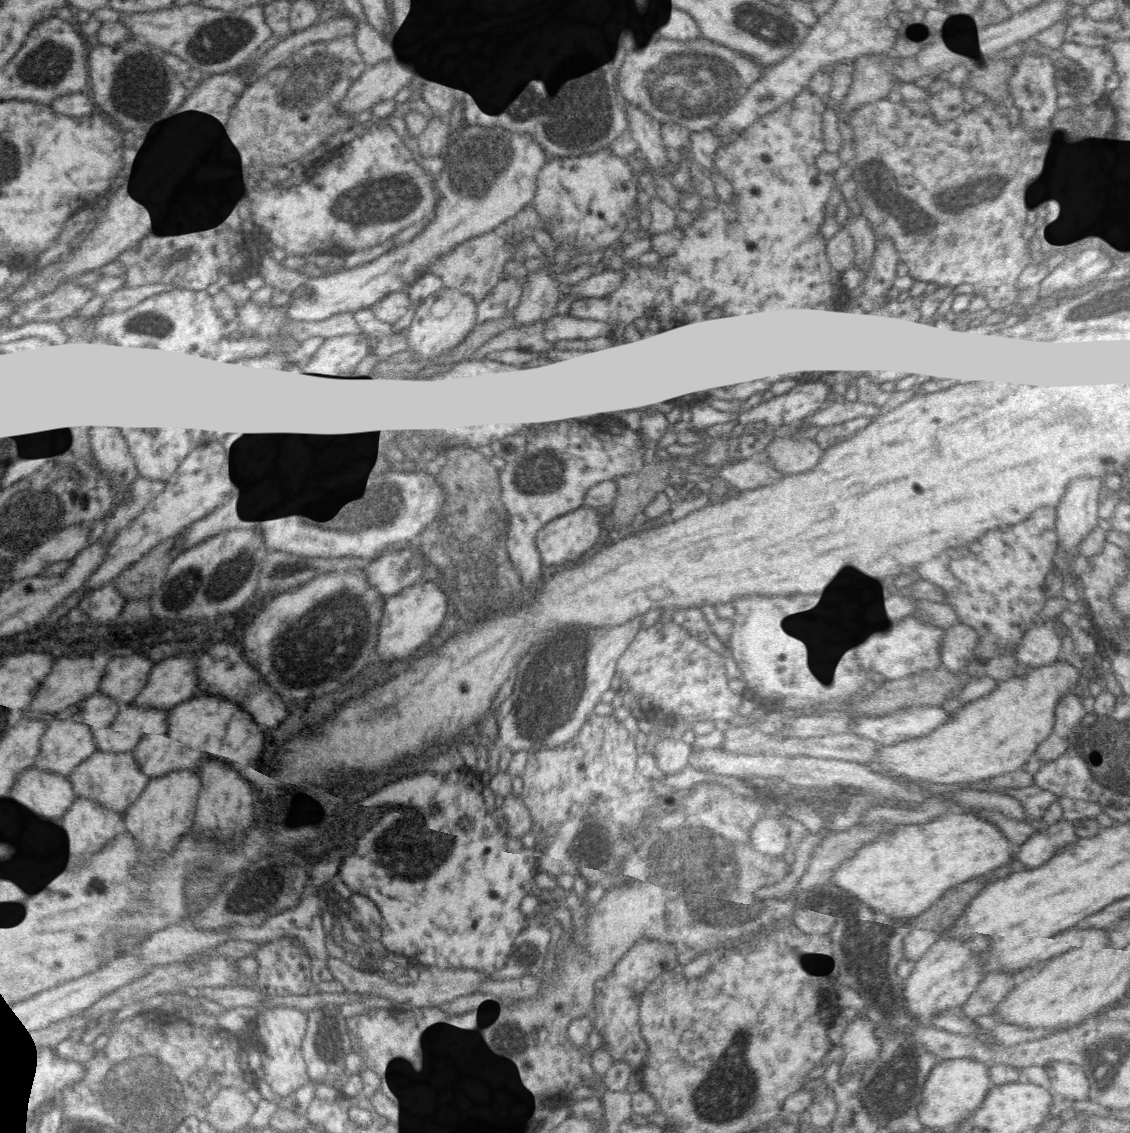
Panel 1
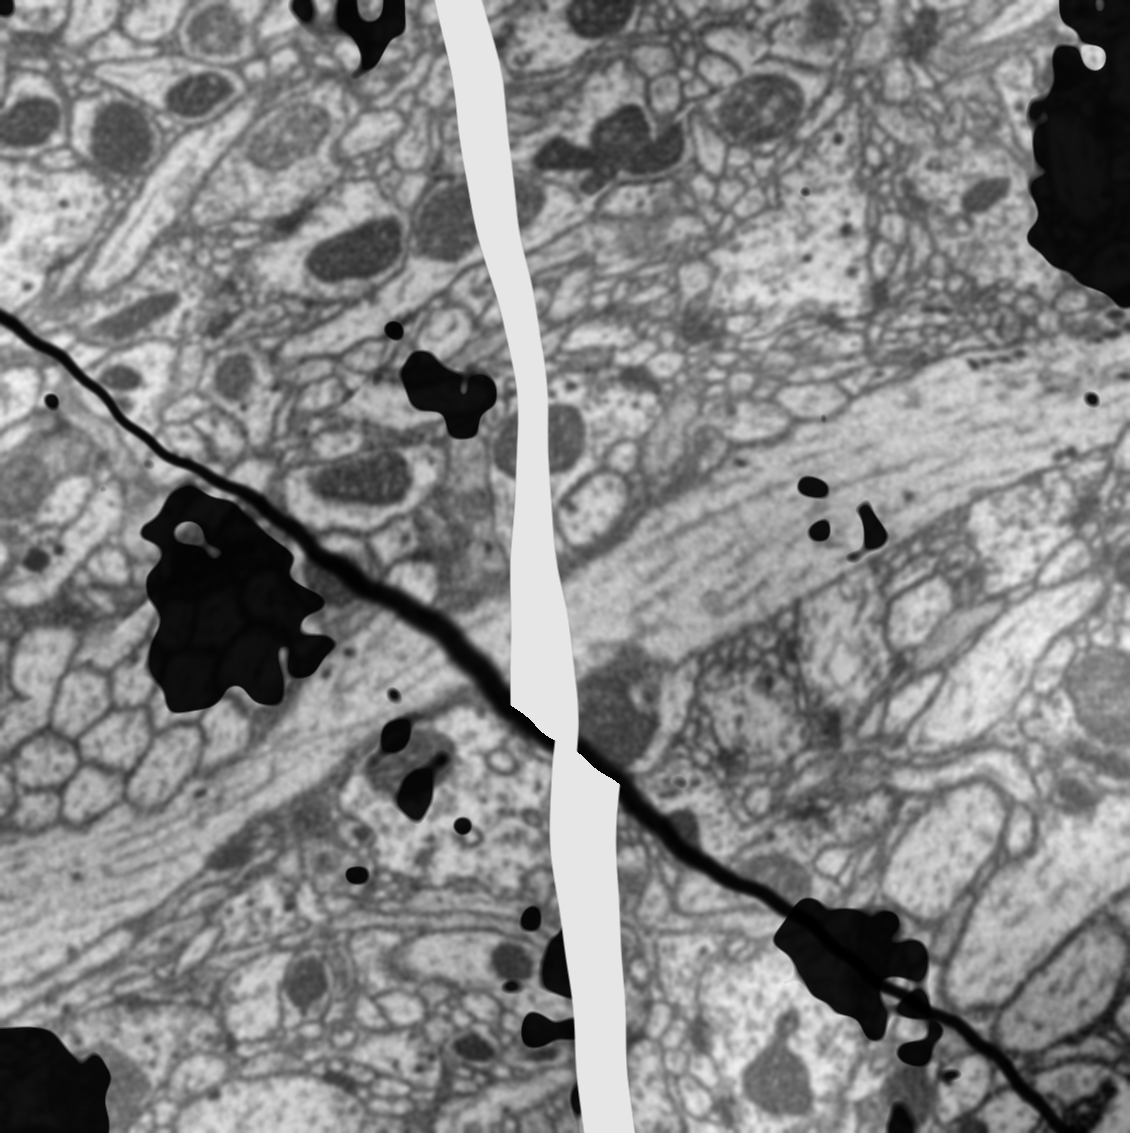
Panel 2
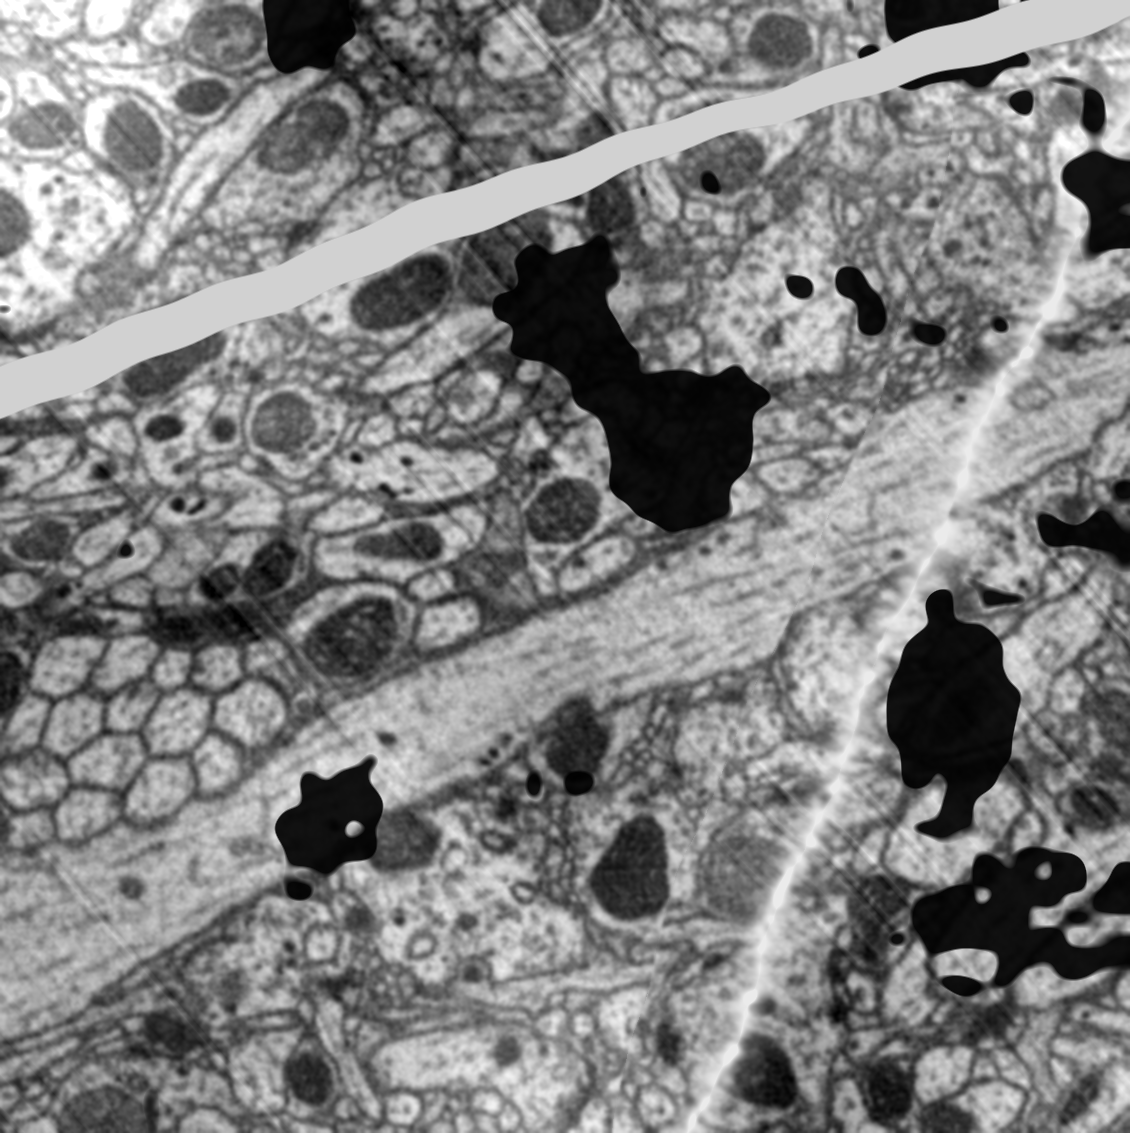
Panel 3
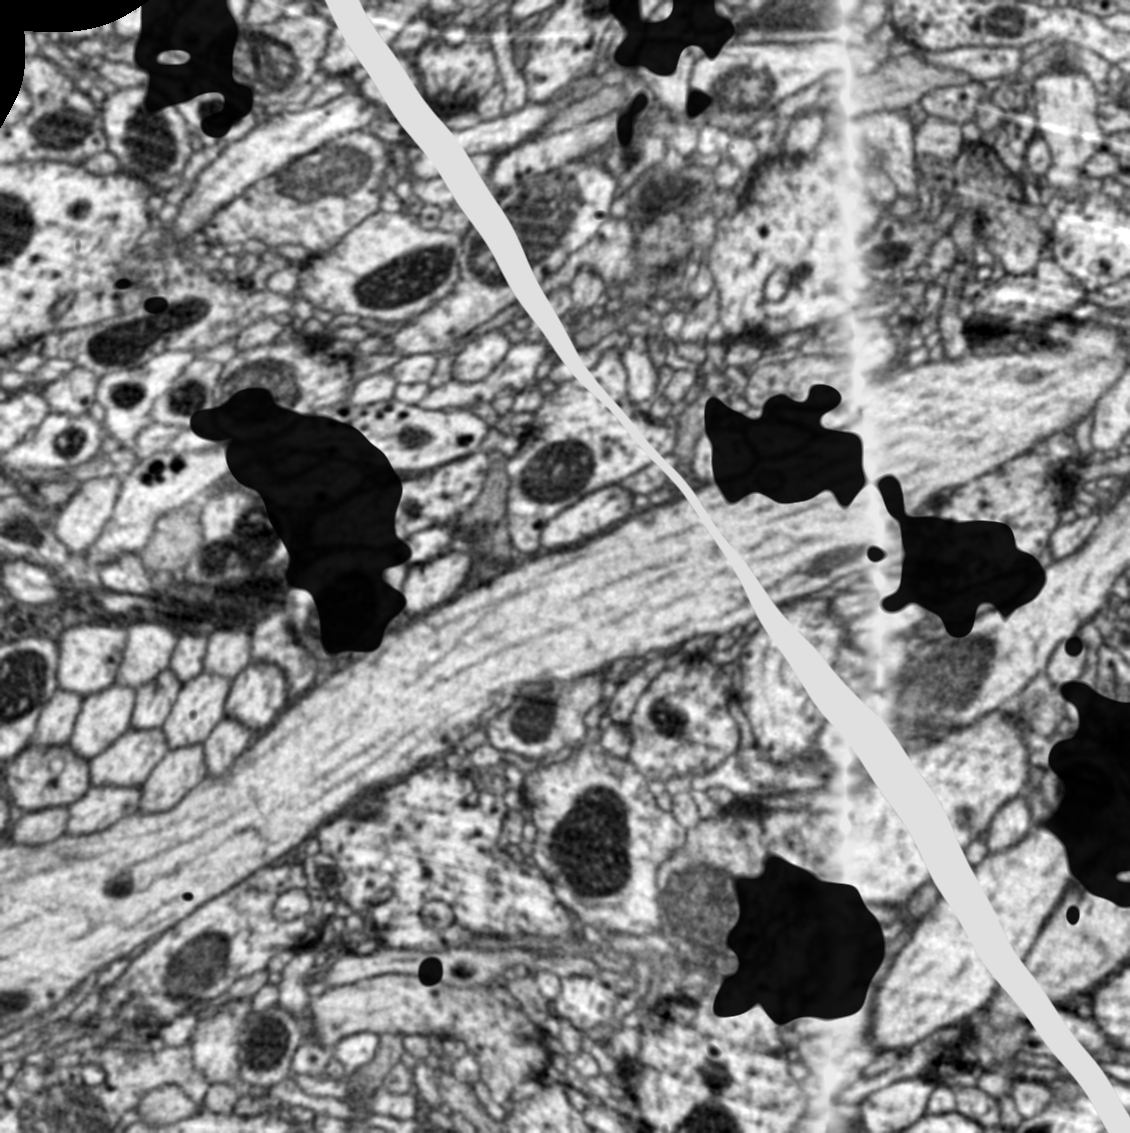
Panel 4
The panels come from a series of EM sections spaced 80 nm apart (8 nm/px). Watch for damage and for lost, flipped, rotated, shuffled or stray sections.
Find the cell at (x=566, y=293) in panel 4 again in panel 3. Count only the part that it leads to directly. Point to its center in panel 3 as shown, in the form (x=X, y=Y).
(x=534, y=367)

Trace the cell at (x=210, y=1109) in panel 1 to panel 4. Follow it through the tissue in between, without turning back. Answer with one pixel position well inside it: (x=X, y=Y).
(x=165, y=1106)

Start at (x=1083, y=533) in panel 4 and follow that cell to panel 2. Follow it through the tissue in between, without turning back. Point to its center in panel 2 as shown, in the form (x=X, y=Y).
(x=1072, y=559)

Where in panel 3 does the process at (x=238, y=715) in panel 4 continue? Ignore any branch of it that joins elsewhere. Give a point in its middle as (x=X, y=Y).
(x=256, y=711)

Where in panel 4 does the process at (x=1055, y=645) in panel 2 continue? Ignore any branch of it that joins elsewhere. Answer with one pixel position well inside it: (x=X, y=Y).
(x=1067, y=663)

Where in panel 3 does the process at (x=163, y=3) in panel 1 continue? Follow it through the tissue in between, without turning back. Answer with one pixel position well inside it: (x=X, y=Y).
(x=120, y=50)

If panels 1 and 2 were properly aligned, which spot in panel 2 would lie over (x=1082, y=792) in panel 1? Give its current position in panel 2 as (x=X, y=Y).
(x=1063, y=740)

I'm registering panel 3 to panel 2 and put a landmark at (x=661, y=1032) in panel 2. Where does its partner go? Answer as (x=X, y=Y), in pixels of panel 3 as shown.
(x=610, y=1088)

